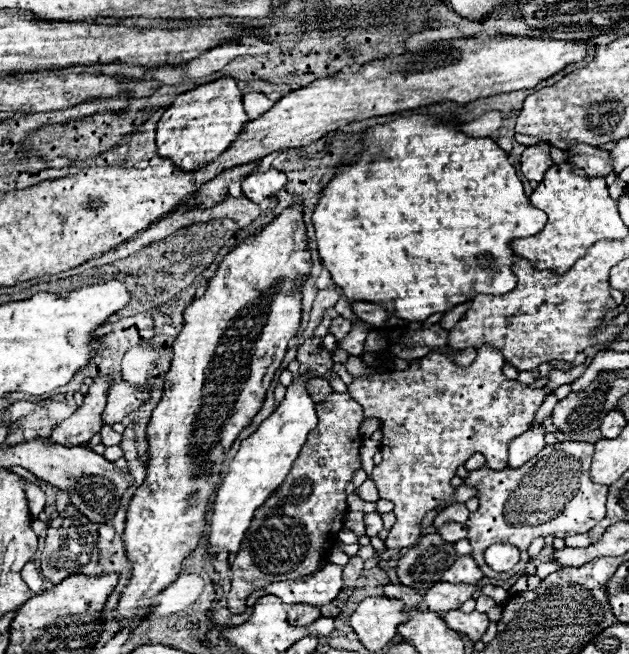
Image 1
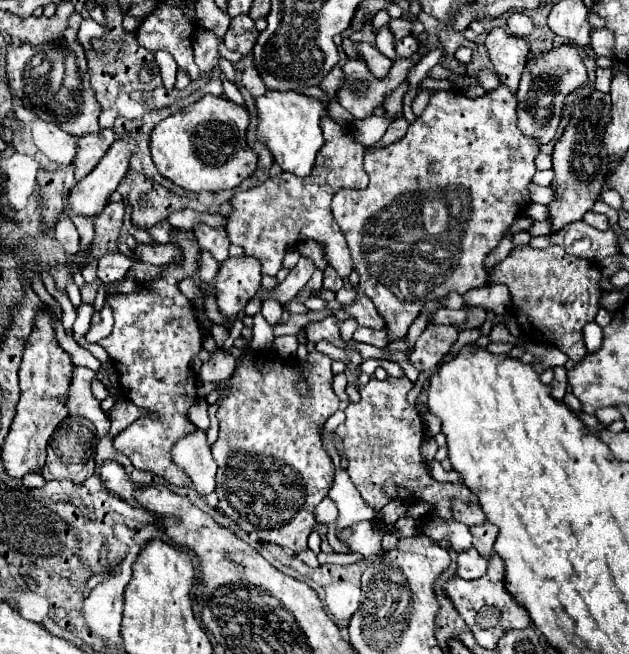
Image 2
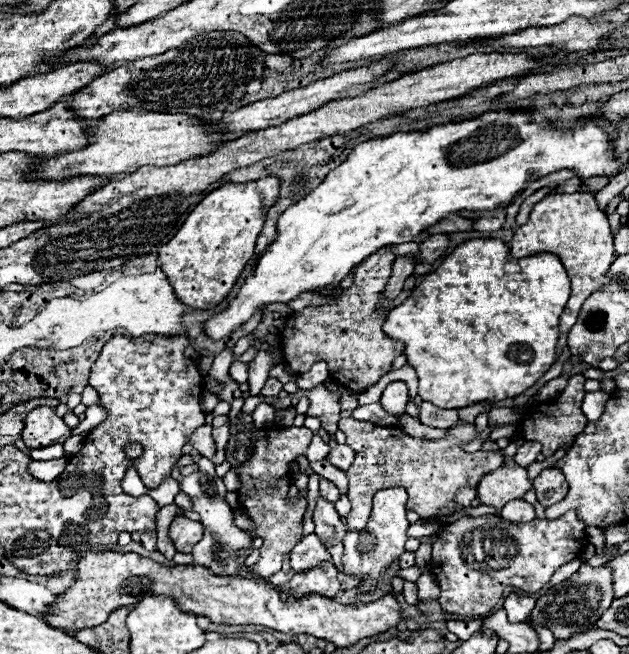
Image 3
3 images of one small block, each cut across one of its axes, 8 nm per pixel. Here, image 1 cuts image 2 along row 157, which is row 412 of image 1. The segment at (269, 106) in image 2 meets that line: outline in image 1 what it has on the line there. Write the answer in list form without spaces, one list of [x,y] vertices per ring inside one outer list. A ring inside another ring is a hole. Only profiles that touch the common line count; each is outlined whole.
[[[310,372],[294,378],[286,390],[286,398],[278,404],[278,408],[258,426],[254,434],[250,434],[240,444],[240,450],[234,456],[230,464],[230,472],[226,474],[214,502],[214,514],[210,520],[210,534],[208,534],[208,542],[210,542],[208,552],[212,556],[224,552],[234,554],[240,548],[244,532],[252,522],[254,510],[260,508],[270,498],[270,494],[284,482],[308,434],[318,426],[318,416],[314,408],[316,402],[306,390],[308,380],[310,380]]]

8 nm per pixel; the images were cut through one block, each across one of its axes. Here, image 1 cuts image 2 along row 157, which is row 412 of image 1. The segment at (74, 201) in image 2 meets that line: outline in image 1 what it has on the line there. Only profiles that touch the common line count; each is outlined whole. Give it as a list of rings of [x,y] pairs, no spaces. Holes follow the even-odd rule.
[[[116,382],[108,392],[108,404],[104,408],[104,424],[122,422],[130,412],[150,400],[150,386],[132,386]]]

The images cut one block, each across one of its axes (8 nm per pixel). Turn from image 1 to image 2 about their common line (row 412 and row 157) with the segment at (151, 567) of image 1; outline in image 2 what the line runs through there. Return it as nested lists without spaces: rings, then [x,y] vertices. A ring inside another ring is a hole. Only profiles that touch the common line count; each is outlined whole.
[[[206,94],[192,106],[168,116],[150,134],[150,154],[162,176],[176,186],[198,192],[236,188],[256,170],[256,154],[246,146],[248,112],[224,96]]]

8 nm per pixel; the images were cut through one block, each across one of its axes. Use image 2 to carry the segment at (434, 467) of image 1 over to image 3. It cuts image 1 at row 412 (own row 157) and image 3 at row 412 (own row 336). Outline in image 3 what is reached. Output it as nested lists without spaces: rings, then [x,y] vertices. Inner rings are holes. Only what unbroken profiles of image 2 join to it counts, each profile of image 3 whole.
[[[400,380],[388,384],[382,398],[380,398],[380,404],[384,406],[384,410],[390,412],[390,414],[396,414],[396,416],[404,414],[404,404],[406,402],[408,402],[408,388]]]

